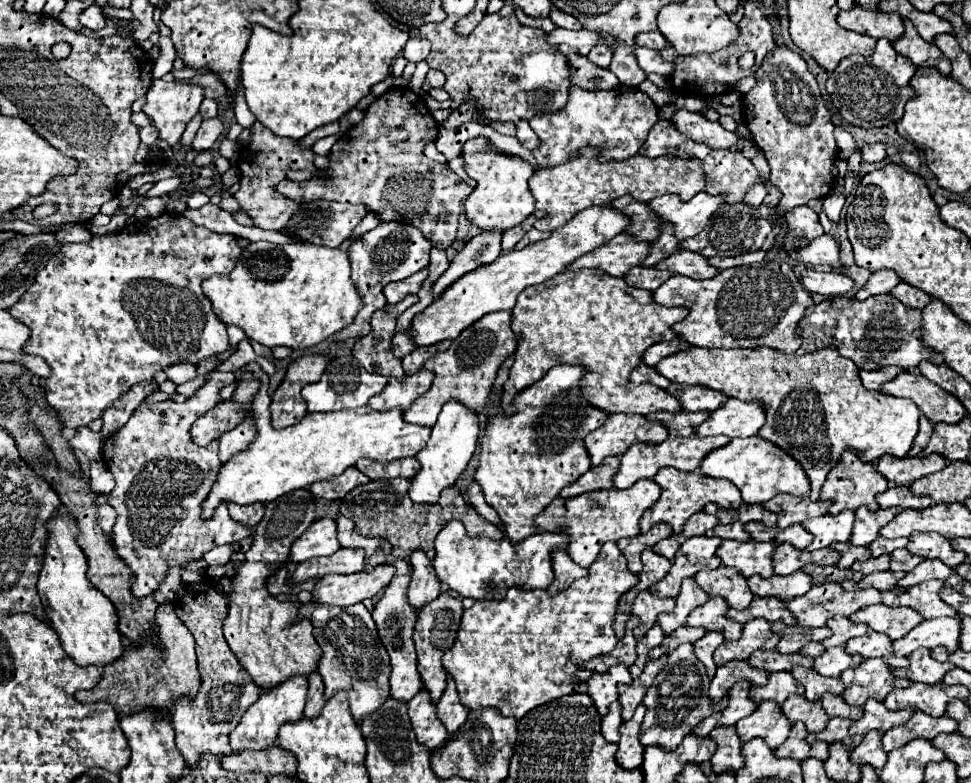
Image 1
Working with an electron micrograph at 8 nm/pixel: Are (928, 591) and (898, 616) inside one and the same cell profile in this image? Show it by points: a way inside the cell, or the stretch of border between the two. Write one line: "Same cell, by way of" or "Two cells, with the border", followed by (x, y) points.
Two cells, with the border (882, 602), (889, 607), (912, 607), (914, 610), (917, 610), (918, 614), (921, 615), (922, 618), (924, 618), (924, 620)

